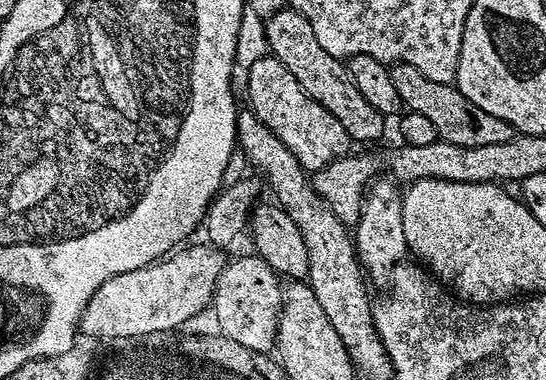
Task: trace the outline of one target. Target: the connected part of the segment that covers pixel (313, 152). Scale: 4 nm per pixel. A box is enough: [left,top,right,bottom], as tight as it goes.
[247,57,354,173]

